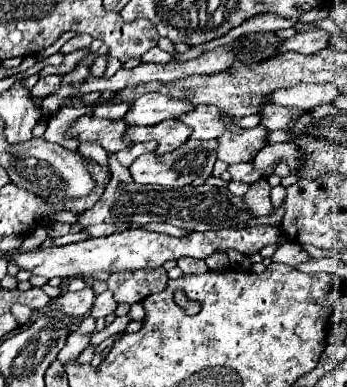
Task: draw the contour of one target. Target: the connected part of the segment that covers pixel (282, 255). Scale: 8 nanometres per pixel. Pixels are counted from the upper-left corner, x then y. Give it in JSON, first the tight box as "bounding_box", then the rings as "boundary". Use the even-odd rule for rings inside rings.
{"bounding_box":[273,241,309,267],"boundary":[[[283,241],[283,243],[279,243],[279,245],[277,245],[277,251],[275,251],[275,255],[273,255],[273,261],[285,263],[285,265],[291,265],[291,267],[295,267],[297,263],[303,263],[303,261],[307,261],[307,259],[309,259],[307,252],[301,249],[301,245],[297,245],[297,243],[293,243],[293,241]]]}

